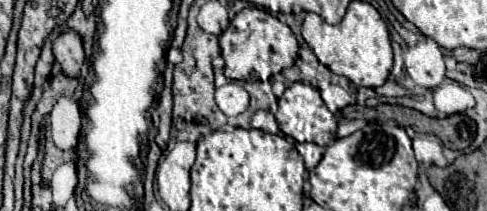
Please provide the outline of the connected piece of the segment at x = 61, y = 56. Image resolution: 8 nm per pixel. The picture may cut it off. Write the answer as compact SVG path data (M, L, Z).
M64 30L56 40L54 40L54 58L60 62L62 72L68 76L78 76L80 66L84 62L84 46L82 46L82 36L74 30Z

